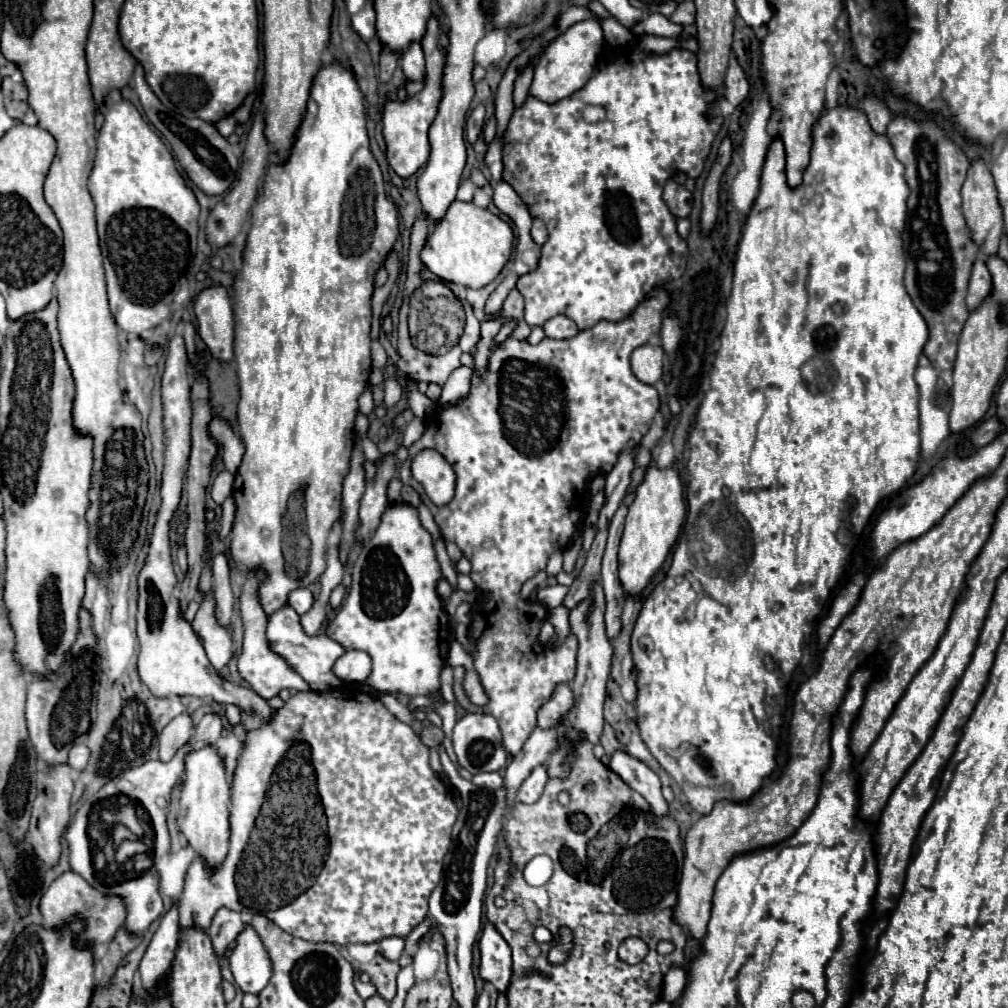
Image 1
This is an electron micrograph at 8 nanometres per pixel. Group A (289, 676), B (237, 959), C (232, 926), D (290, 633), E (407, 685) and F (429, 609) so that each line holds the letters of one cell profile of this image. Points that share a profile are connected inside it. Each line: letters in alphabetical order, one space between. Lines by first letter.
A
B
C
D
E F

